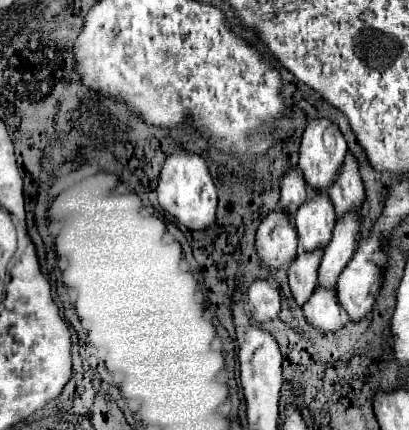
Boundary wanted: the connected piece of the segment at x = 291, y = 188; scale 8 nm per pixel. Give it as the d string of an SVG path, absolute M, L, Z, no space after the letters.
M290 168L280 182L282 188L282 196L280 196L280 204L282 210L294 214L294 210L298 210L298 206L306 200L308 196L308 184L300 172L300 168Z

